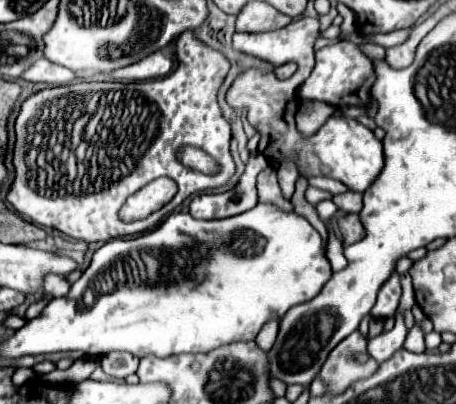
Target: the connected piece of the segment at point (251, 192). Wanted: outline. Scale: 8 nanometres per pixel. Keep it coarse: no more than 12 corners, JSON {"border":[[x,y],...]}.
{"border":[[252,153],[240,183],[226,193],[194,197],[194,219],[226,219],[258,203],[256,175]]}

